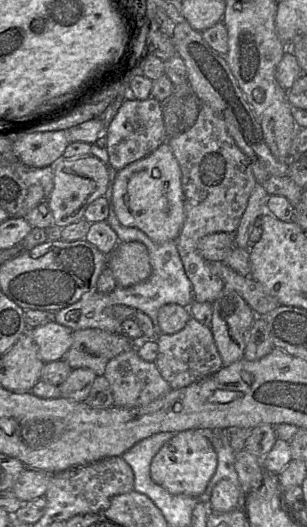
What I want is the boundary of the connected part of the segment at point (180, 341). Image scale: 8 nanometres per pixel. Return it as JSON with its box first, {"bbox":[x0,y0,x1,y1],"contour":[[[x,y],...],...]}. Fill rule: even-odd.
{"bbox":[154,316,223,389],"contour":[[[193,316],[185,327],[173,334],[158,335],[158,355],[154,361],[171,389],[180,389],[206,378],[223,367],[211,327],[203,325]]]}

